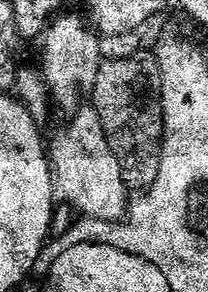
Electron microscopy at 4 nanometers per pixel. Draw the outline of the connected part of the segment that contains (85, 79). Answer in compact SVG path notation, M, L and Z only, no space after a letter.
M63 16L57 17L45 31L40 70L53 103L57 103L65 112L72 112L81 105L80 92L83 84L84 87L90 86L97 80L98 70L104 59L99 35L87 27L82 18L81 21L76 16Z

